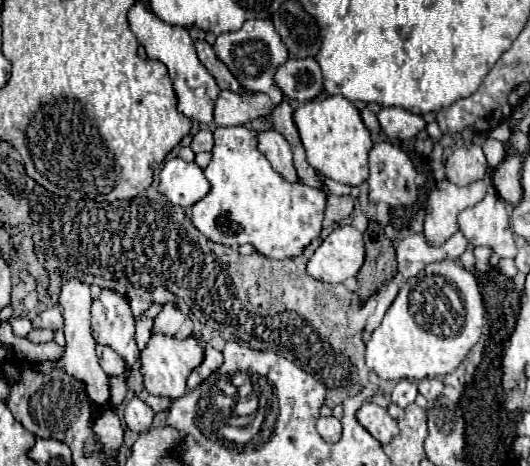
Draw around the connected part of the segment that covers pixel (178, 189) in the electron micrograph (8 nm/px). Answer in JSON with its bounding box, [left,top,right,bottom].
[158,158,210,206]

